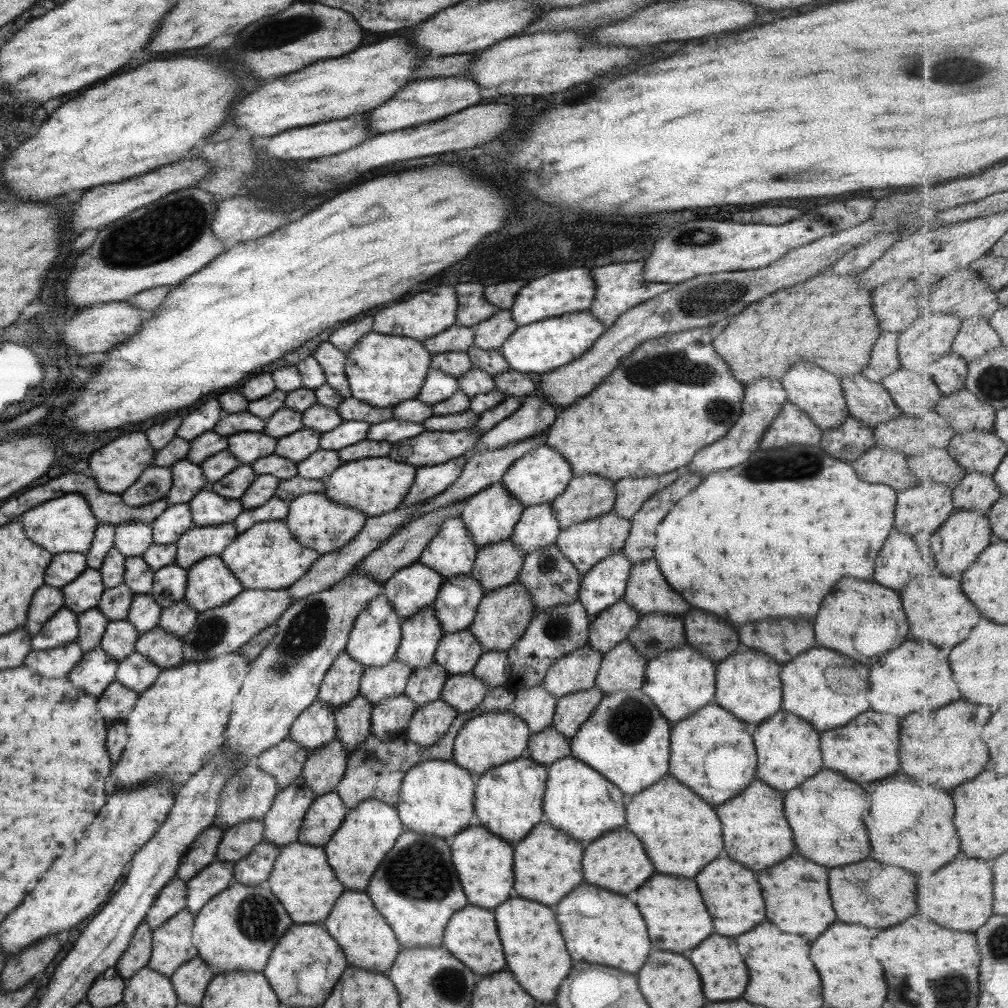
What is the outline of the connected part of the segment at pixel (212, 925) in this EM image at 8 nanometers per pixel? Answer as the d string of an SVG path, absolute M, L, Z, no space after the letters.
M232 882L219 894L212 896L195 914L192 944L215 975L227 971L261 972L267 964L271 948L289 926L289 916L266 884Z

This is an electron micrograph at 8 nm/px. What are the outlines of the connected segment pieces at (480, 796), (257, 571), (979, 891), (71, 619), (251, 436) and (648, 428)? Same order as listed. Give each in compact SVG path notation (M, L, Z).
M526 756L487 769L474 785L473 810L481 827L503 839L519 842L543 818L541 804L545 792L546 767Z
M277 519L257 522L245 532L238 533L218 558L244 590L286 590L308 573L320 555L296 542L284 520Z
M957 858L947 868L941 868L939 872L923 874L923 878L917 880L915 888L917 896L917 916L939 920L945 928L955 928L963 932L973 932L987 924L989 916L993 916L993 870L987 862L975 860L975 858Z
M64 606L61 607L43 624L41 630L31 637L31 649L45 650L74 642L78 635L76 620L77 614L73 614Z
M237 432L227 437L227 450L239 460L241 465L251 465L257 458L273 454L276 446L276 439L265 436L264 432Z
M707 327L665 333L657 338L643 341L629 355L619 361L619 364L617 364L613 372L602 377L601 382L597 384L595 390L591 390L583 398L575 400L573 404L568 404L564 409L560 410L551 423L551 426L545 430L545 445L557 451L569 463L571 473L575 477L594 474L615 482L616 480L626 479L631 476L644 477L657 476L657 474L662 475L675 469L681 469L679 466L689 464L693 458L693 454L699 448L703 448L703 446L707 446L707 444L711 444L725 436L725 433L735 424L735 421L741 415L743 388L744 385L731 375L727 364L713 350L711 332Z

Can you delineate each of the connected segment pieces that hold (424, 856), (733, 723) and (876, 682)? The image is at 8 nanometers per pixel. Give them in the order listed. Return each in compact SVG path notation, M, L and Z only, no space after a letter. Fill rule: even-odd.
M404 831L369 879L365 894L403 949L441 946L449 917L467 906L465 893L451 866L449 850L439 837Z
M711 702L695 713L689 715L687 718L678 723L671 724L670 728L670 752L668 758L668 774L677 779L683 786L691 789L695 795L700 799L709 802L709 804L721 804L731 797L734 797L737 792L711 792L709 788L709 780L703 774L703 758L709 750L713 750L719 744L729 742L733 748L739 748L747 754L745 762L745 772L751 770L751 778L756 776L756 762L755 750L753 750L753 740L751 740L752 733L747 732L747 728L752 728L743 722L739 722L737 717L733 716L729 711L721 708L715 702ZM751 754L751 756L749 756Z
M903 642L893 652L883 654L869 670L871 690L867 692L867 700L871 710L903 718L909 712L931 712L935 708L951 704L953 700L959 700L963 694L959 690L959 684L953 680L949 654L951 648L915 642Z

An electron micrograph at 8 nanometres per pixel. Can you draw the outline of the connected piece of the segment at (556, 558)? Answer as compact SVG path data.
M553 545L541 547L524 556L523 565L518 573L518 582L528 591L533 612L558 604L569 604L578 600L580 575L576 573L569 560Z

